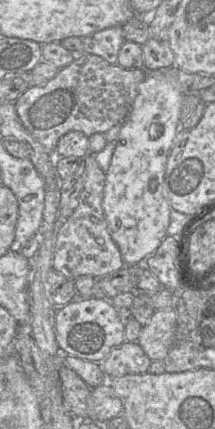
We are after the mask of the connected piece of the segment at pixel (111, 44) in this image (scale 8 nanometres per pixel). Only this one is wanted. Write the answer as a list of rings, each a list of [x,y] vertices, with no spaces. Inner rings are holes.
[[[122,25],[112,26],[82,38],[83,52],[102,57],[110,64],[118,64],[118,53],[125,42]]]

